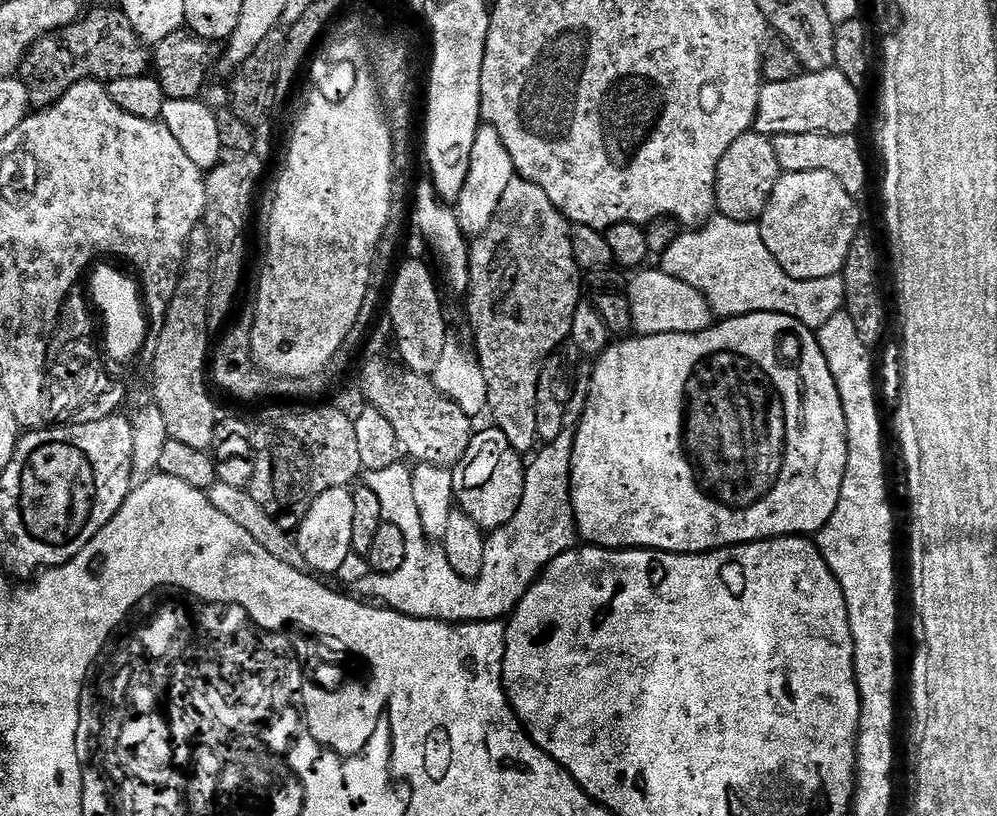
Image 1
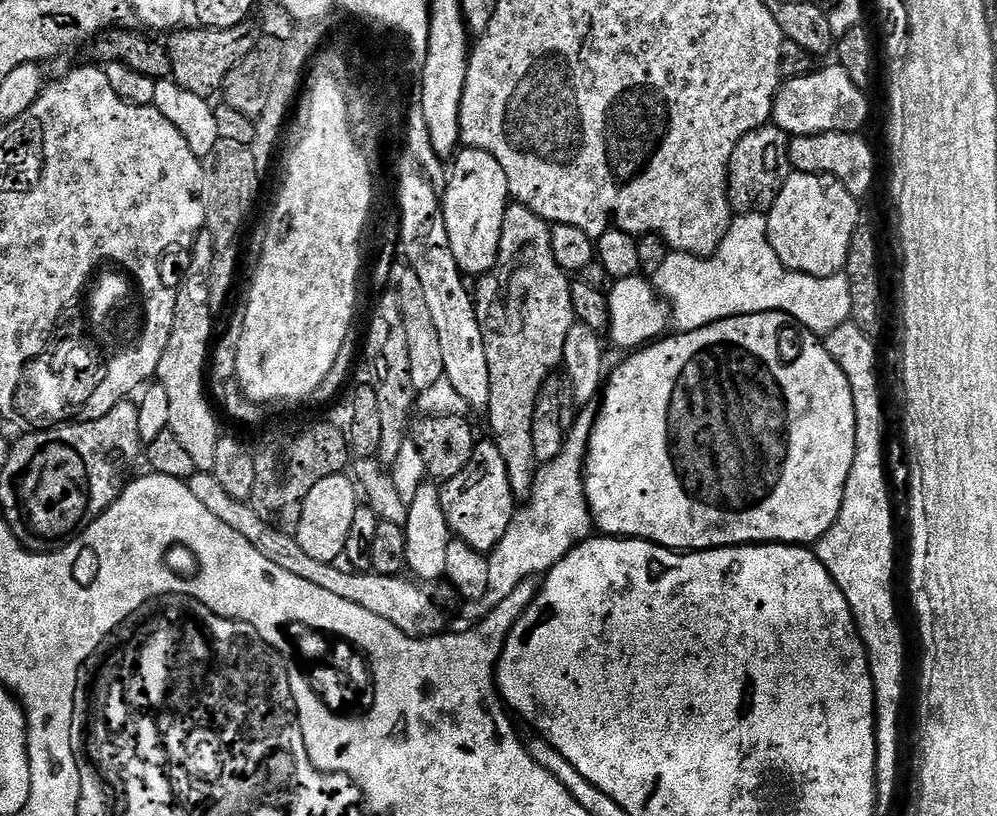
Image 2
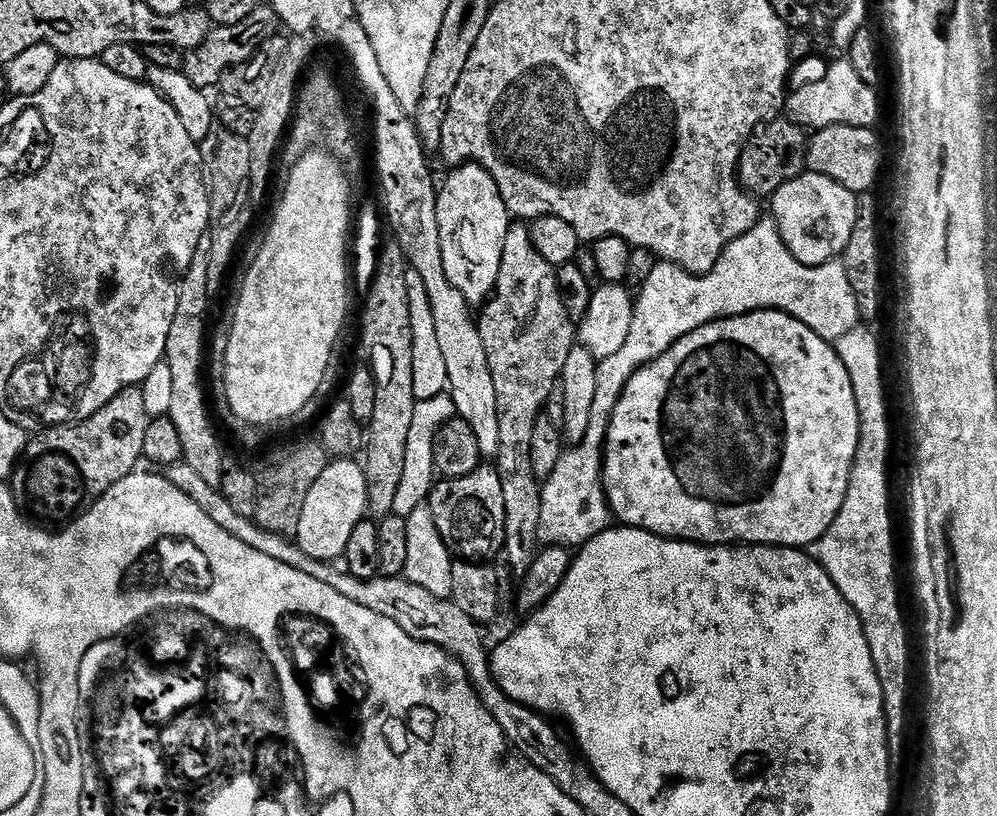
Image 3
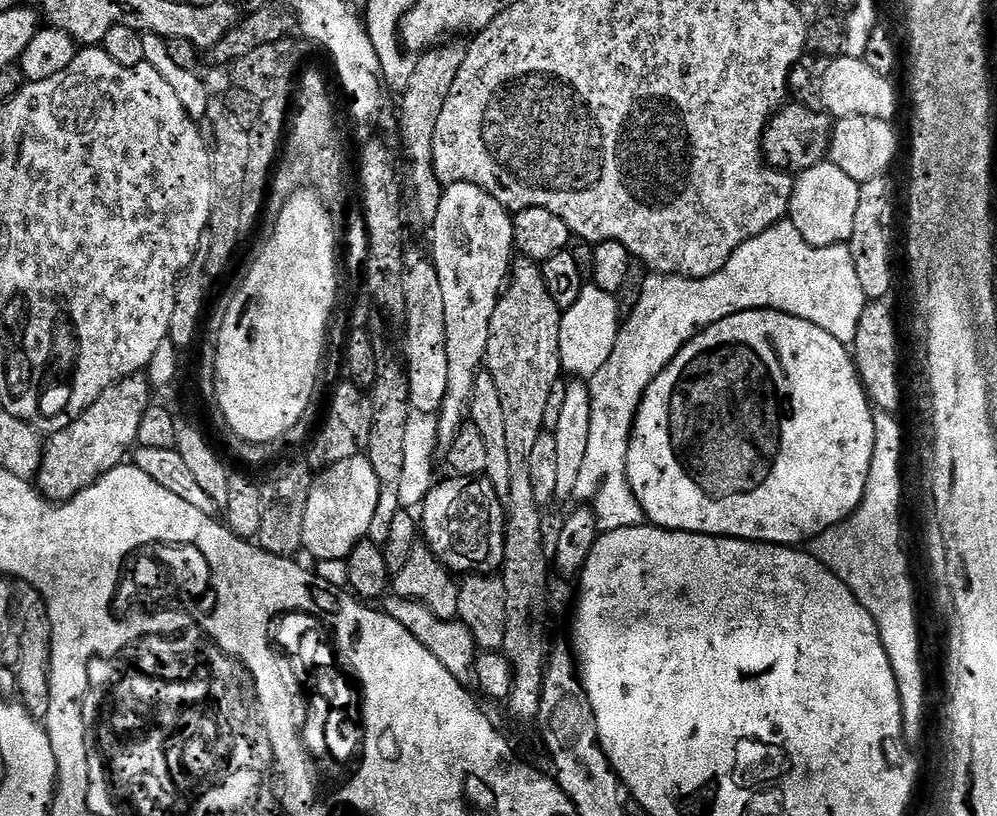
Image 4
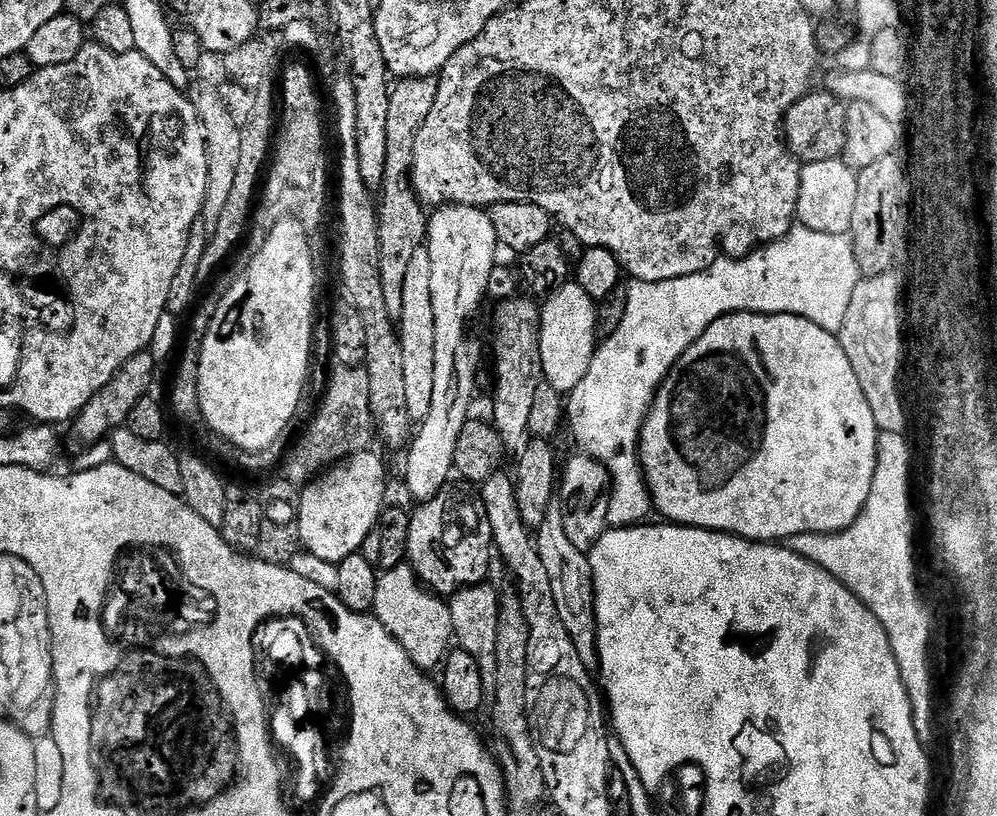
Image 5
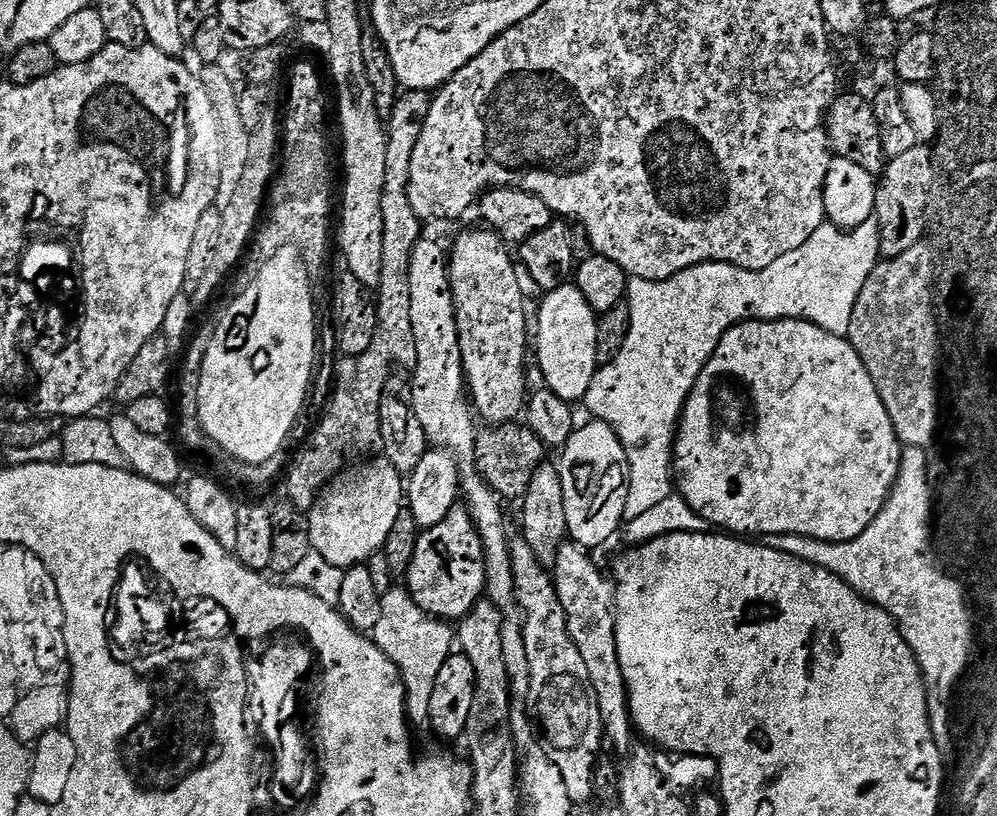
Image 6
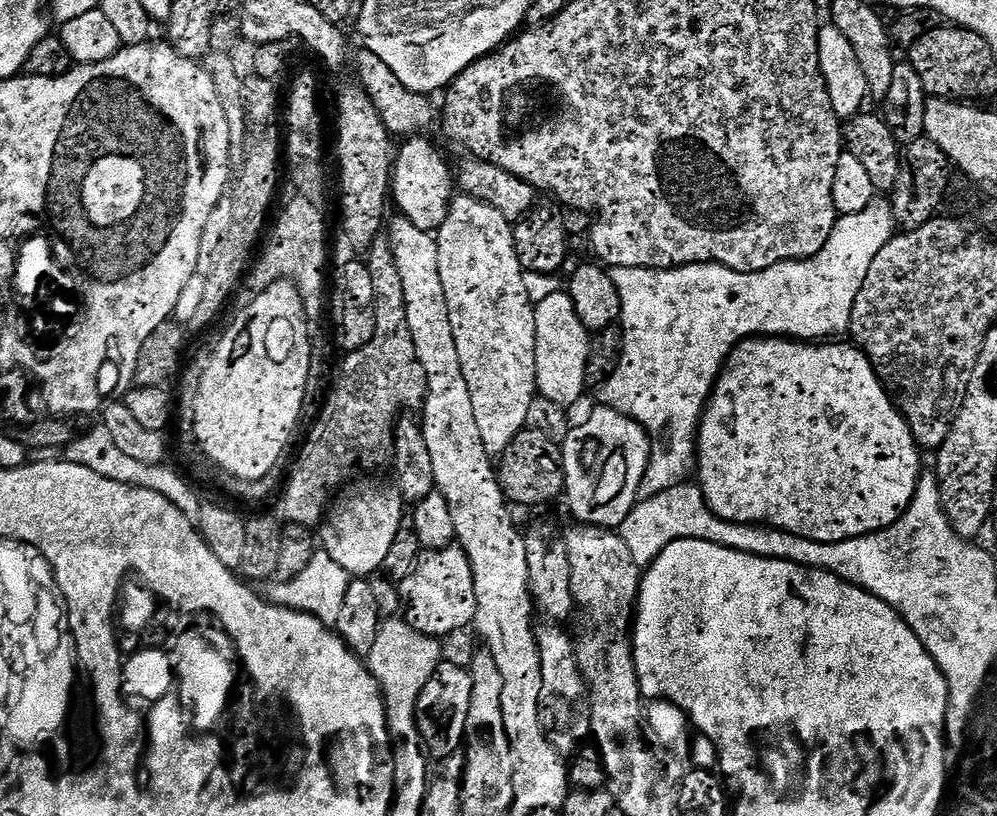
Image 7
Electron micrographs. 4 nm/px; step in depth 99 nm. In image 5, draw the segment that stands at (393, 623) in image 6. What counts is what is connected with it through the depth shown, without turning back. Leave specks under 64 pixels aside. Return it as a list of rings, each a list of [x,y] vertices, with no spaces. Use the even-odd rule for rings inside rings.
[[[408,564],[387,571],[385,576],[378,578],[378,582],[373,615],[392,632],[393,638],[407,650],[421,671],[433,671],[432,668],[437,665],[438,668],[445,661],[455,639],[456,627],[451,605],[428,589]]]

